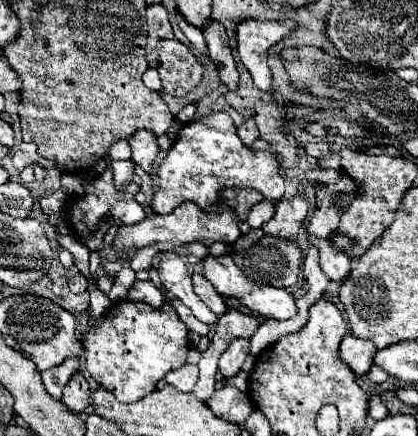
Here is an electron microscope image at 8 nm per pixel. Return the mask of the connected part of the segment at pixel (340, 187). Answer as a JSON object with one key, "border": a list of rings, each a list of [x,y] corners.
{"border":[[[313,169],[307,173],[307,179],[317,187],[317,207],[309,219],[307,231],[319,239],[329,239],[331,231],[339,225],[339,215],[355,199],[359,185],[339,169]]]}

